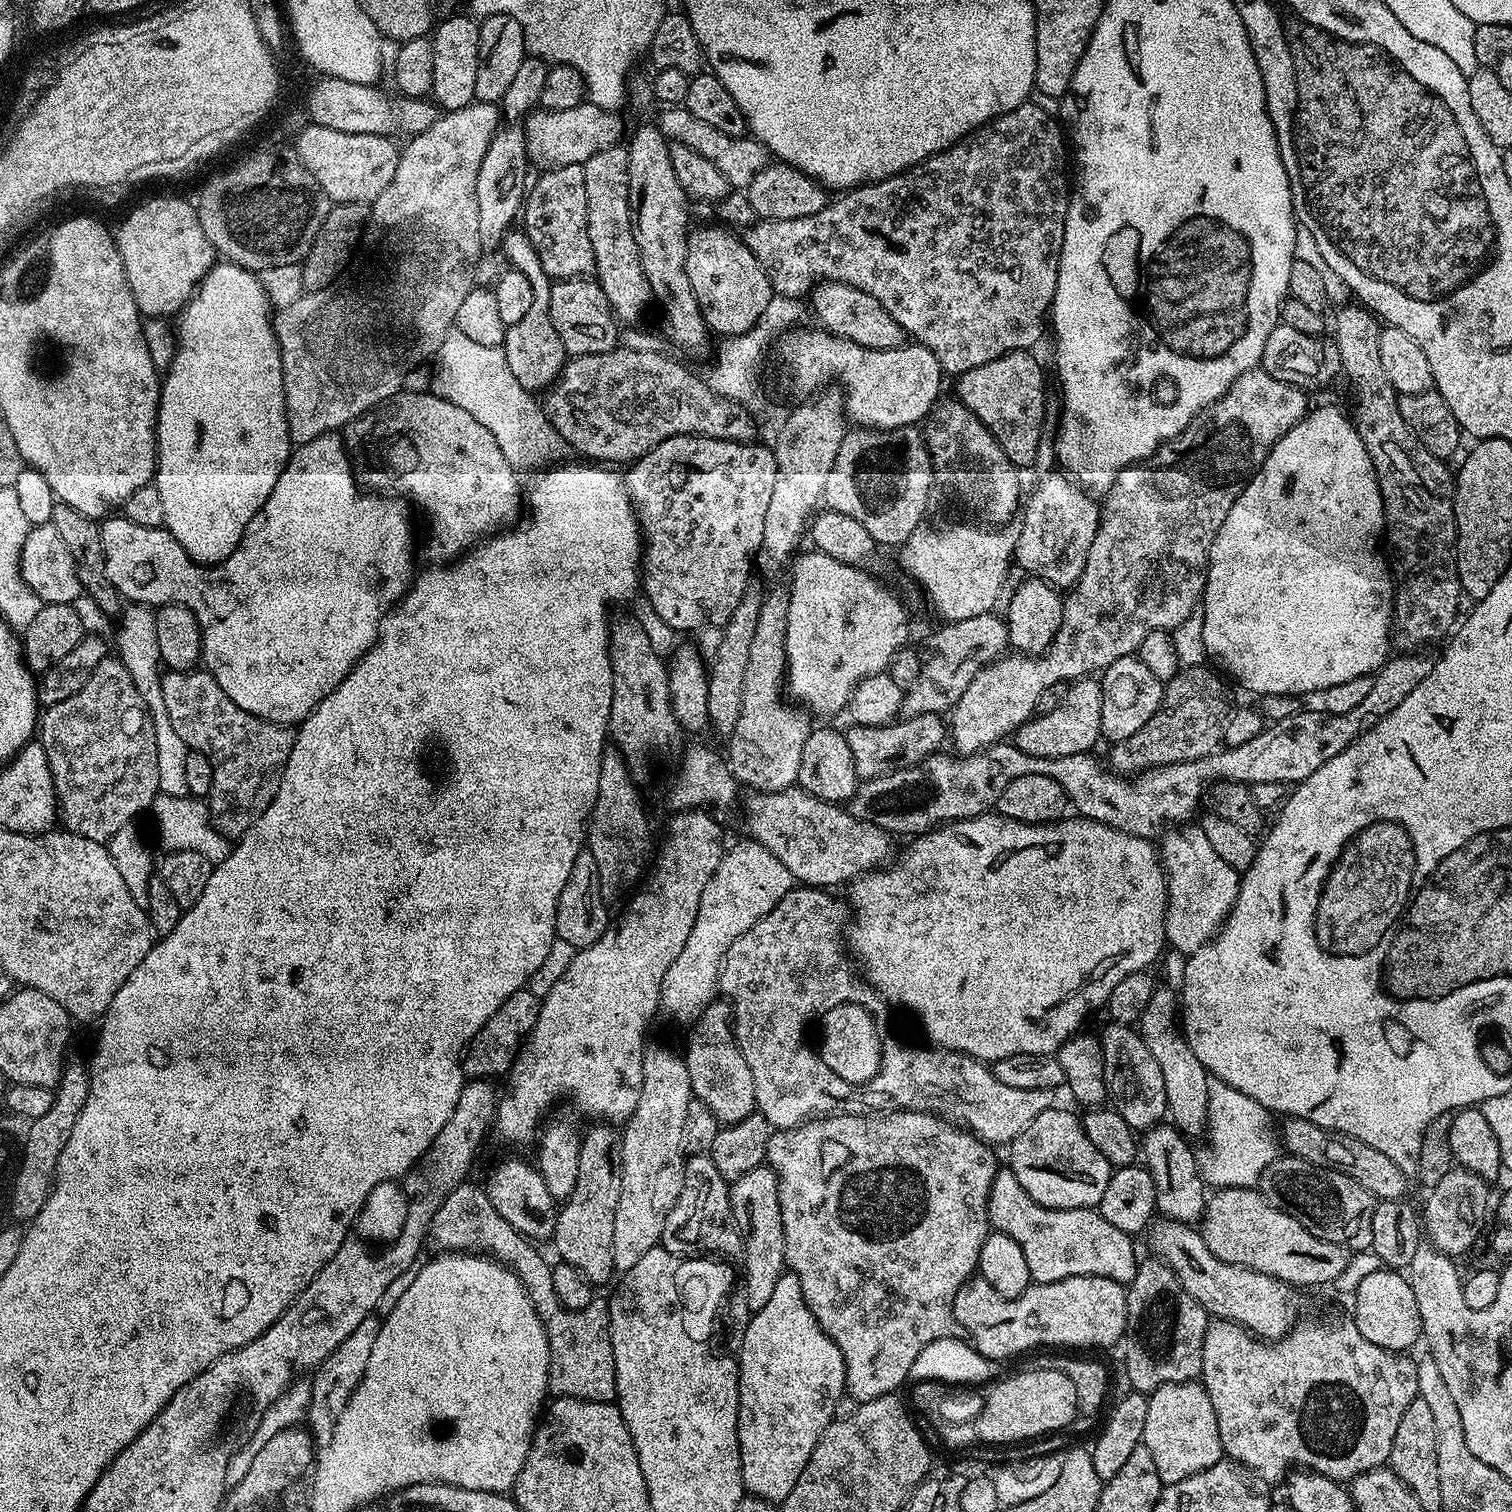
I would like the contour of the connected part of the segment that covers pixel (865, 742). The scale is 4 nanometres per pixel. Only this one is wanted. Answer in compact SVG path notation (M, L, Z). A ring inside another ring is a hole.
M940 714L904 716L882 728L852 724L849 729L844 732L844 737L850 742L850 755L854 757L854 770L860 780L914 766L927 756L937 755L943 749L940 747L946 744L946 720Z

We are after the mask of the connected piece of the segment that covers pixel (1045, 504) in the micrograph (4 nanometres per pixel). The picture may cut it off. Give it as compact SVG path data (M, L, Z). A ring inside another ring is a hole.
M1059 471L1040 478L1035 484L1036 490L1029 500L1027 497L1018 520L1020 537L1016 543L1015 563L1018 568L1020 564L1029 577L1045 580L1057 590L1071 590L1078 578L1082 578L1082 570L1086 570L1086 558L1100 525L1101 509L1097 503L1095 506L1093 497L1085 489Z

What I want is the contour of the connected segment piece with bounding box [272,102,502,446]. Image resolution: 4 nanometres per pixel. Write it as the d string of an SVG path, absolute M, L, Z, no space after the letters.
M473 102L462 110L437 115L434 126L430 126L430 130L411 137L405 143L408 145L403 145L398 170L394 170L394 182L390 182L390 186L386 186L386 190L382 190L382 194L378 194L378 198L372 201L366 227L362 232L360 257L358 257L358 252L355 259L349 263L333 284L328 284L317 292L305 291L304 295L298 298L298 302L290 302L290 306L281 308L275 313L272 328L276 332L276 341L280 347L280 357L282 358L286 418L288 419L288 433L293 445L305 444L319 436L335 433L340 430L336 428L342 427L343 424L350 423L349 425L351 425L353 422L359 421L365 414L371 413L384 401L392 399L397 392L405 387L404 375L407 374L408 368L418 367L423 360L431 361L440 351L440 347L444 345L445 338L453 331L458 306L462 306L462 298L466 298L466 294L474 286L475 280L472 279L476 276L476 263L480 260L480 252L482 253L482 245L476 233L478 202L474 194L474 186L478 182L478 166L482 164L482 158L486 156L486 150L501 123L502 113L499 107L492 102Z

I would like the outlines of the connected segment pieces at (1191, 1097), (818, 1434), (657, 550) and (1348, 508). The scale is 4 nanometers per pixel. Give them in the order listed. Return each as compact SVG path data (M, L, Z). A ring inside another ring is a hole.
M1157 987L1150 998L1150 1006L1142 1014L1138 1031L1147 1049L1162 1070L1165 1086L1167 1115L1171 1123L1189 1138L1203 1135L1208 1121L1208 1072L1198 1062L1194 1050L1186 1042L1178 1023L1178 996L1168 988Z
M785 1271L774 1285L774 1294L770 1294L766 1306L753 1311L752 1321L746 1326L746 1338L742 1338L742 1346L738 1349L738 1363L740 1409L736 1433L744 1490L749 1496L757 1496L778 1506L786 1494L794 1490L794 1482L798 1482L798 1474L806 1470L806 1462L810 1462L818 1438L822 1438L833 1421L835 1402L846 1393L842 1350L838 1350L822 1326L818 1326L814 1314L810 1314L810 1306L806 1306L806 1298L802 1298L802 1286L792 1272Z
M675 436L674 438L666 438L663 440L663 442L661 442L661 444L651 448L650 451L646 453L646 455L641 456L639 460L635 461L635 463L633 463L631 467L627 469L627 471L628 470L628 473L626 471L623 473L622 479L624 481L624 485L628 487L628 496L632 500L632 507L636 509L636 515L639 519L642 529L642 560L646 565L642 572L642 592L648 601L648 605L656 611L658 618L662 618L662 622L666 622L666 626L668 628L675 630L677 633L696 632L699 630L699 628L708 628L704 630L722 629L727 623L728 619L731 618L731 615L734 614L734 610L737 609L740 601L742 601L743 591L746 590L749 580L751 580L754 576L754 561L756 558L756 551L758 551L758 549L762 546L762 530L766 526L766 506L770 503L770 494L774 491L774 478L778 474L775 451L773 451L771 447L763 448L763 446L760 445L760 442L739 444L733 440L715 440L709 436Z
M1313 407L1289 432L1278 438L1278 442L1272 447L1260 469L1253 474L1242 494L1238 494L1234 506L1230 506L1230 514L1226 514L1226 522L1222 522L1214 538L1202 597L1204 613L1202 638L1205 653L1211 659L1213 656L1246 691L1256 692L1257 697L1266 694L1290 694L1304 698L1307 697L1307 692L1319 694L1330 686L1350 682L1350 678L1362 678L1379 673L1390 656L1388 648L1390 649L1392 644L1394 603L1394 581L1386 563L1385 553L1382 551L1384 531L1384 503L1376 481L1376 471L1370 462L1370 454L1366 454L1366 446L1362 446L1362 438L1355 423L1349 417L1347 420L1336 408Z

